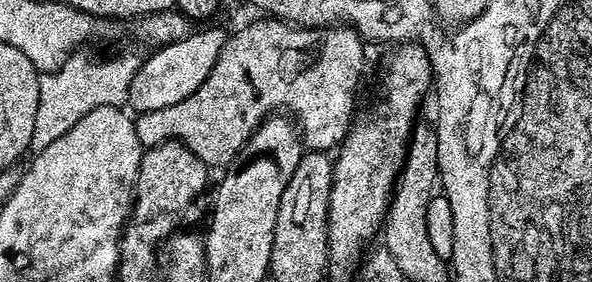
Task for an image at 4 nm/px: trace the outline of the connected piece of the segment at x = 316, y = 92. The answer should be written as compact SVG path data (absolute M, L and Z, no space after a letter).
M273 17L258 18L262 19L240 28L235 35L227 38L224 49L220 49L220 57L216 57L216 65L212 65L212 73L208 73L204 85L200 85L192 97L184 97L180 105L172 105L168 109L143 111L134 119L136 137L140 137L143 148L177 139L192 149L192 153L196 153L207 168L221 168L238 156L240 149L265 119L281 111L293 116L303 144L311 151L330 153L346 140L355 118L354 98L358 95L358 82L362 79L362 66L366 63L362 36L345 25L296 27Z

